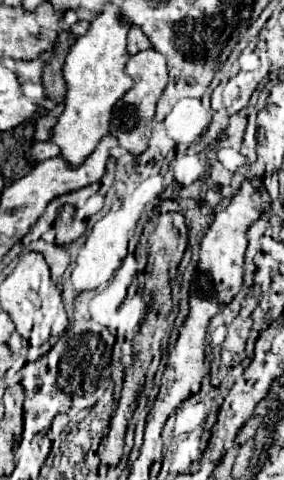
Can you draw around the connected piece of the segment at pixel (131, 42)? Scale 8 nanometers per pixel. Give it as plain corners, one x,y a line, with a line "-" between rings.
132,27
128,31
128,53
138,53
138,51
144,51
150,47
152,47
150,39
138,27

